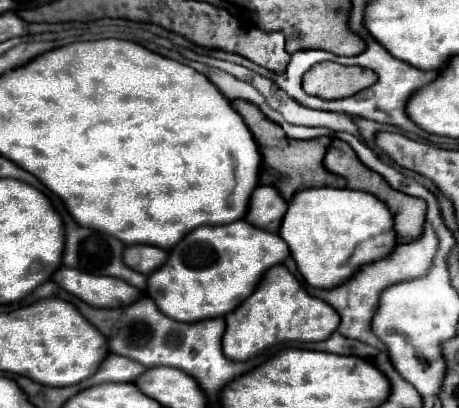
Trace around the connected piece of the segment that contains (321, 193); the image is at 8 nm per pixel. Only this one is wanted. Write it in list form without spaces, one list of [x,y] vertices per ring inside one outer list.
[[[305,188],[299,190],[287,208],[279,236],[291,246],[291,256],[307,284],[331,288],[345,282],[363,264],[387,256],[395,248],[393,218],[387,206],[367,194],[349,188]]]

